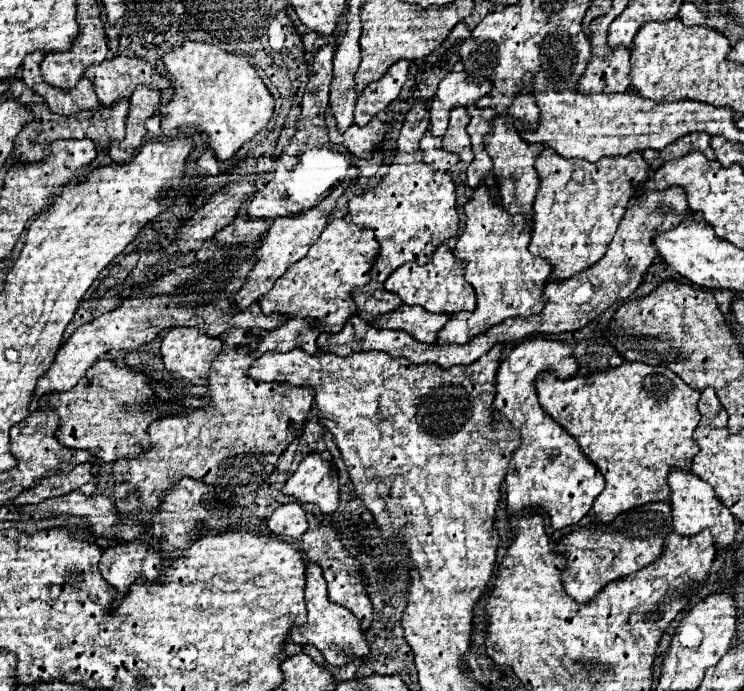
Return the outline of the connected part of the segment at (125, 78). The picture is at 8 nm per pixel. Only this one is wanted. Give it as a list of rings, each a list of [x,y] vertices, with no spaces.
[[[136,56],[106,58],[98,66],[90,66],[84,76],[96,86],[96,94],[104,108],[110,108],[122,98],[130,98],[138,84],[164,92],[170,88],[170,80],[160,76],[146,60]]]

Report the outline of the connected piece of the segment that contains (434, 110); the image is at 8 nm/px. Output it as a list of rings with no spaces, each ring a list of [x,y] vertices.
[[[450,72],[436,90],[430,104],[430,132],[432,136],[444,136],[448,128],[448,114],[456,106],[468,106],[490,92],[490,82],[474,84],[464,78],[466,72]]]

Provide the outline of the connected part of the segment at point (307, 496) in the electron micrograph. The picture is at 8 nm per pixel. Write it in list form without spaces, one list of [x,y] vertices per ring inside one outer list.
[[[310,454],[288,478],[282,494],[316,504],[324,514],[330,514],[338,508],[338,474],[330,460],[320,454]]]

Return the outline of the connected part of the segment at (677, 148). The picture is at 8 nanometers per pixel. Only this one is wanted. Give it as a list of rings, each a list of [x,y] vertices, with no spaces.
[[[694,132],[694,134],[688,134],[688,136],[682,136],[680,140],[672,142],[668,148],[672,158],[682,158],[684,154],[690,154],[690,152],[702,152],[708,160],[714,160],[714,152],[712,152],[712,146],[710,146],[710,136],[704,134],[704,132]]]

